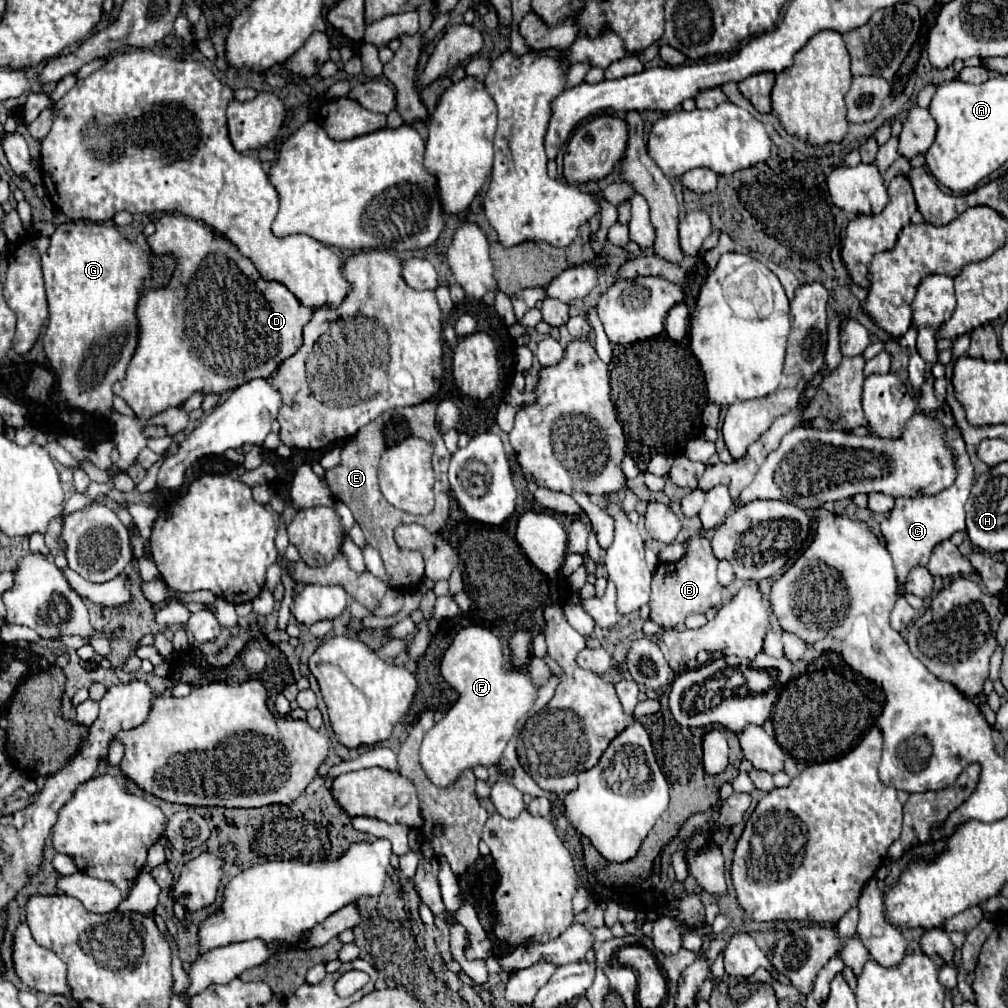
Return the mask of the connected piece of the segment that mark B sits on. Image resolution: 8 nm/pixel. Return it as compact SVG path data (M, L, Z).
M703 535L687 539L687 553L675 563L659 563L651 579L651 615L649 619L663 629L681 627L685 617L691 613L707 613L711 607L721 603L721 585L717 581L717 563L711 543Z

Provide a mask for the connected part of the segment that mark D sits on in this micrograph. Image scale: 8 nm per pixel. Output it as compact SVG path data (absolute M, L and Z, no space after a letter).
M163 215L159 221L157 221L157 231L155 235L151 235L149 239L149 245L153 249L155 255L175 255L177 257L177 269L175 269L175 275L171 279L171 285L165 287L165 289L145 289L143 295L141 295L141 303L139 303L139 309L137 309L137 317L141 319L141 335L139 335L139 345L137 345L137 351L129 363L129 369L127 369L127 375L125 379L121 379L115 387L113 387L113 393L119 395L133 411L137 417L151 417L151 415L157 415L161 411L165 411L167 407L177 407L181 405L187 397L191 397L195 391L203 391L203 393L223 393L227 389L233 389L249 379L255 379L255 377L271 377L273 371L277 369L277 365L287 359L289 355L293 355L293 351L297 351L297 347L301 347L301 329L303 325L311 319L311 313L313 309L311 307L305 307L285 285L281 283L271 283L271 281L263 281L261 275L257 273L257 269L253 267L253 263L243 257L239 253L239 249L223 235L217 235L213 233L213 229L209 229L205 223L201 221L195 221L195 219L189 219L185 215Z

